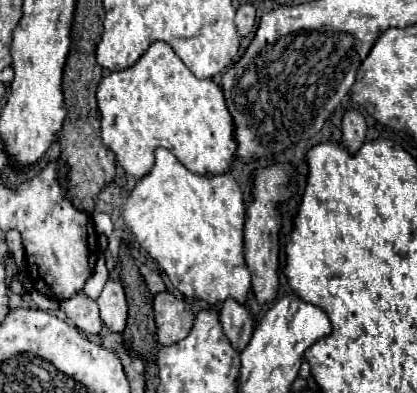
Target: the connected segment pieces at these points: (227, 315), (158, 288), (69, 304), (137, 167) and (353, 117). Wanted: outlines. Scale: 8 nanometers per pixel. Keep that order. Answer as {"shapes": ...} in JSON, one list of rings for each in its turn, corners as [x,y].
{"shapes":[[[[225,300],[221,306],[221,326],[225,336],[229,338],[231,346],[241,352],[245,350],[245,346],[251,340],[253,334],[253,320],[249,316],[249,312],[237,304],[235,300]]],[[[143,264],[139,270],[141,270],[143,278],[145,278],[145,284],[147,284],[147,288],[149,288],[153,294],[165,292],[165,282],[163,282],[163,278],[161,278],[161,274],[159,274],[157,270],[151,270],[151,268],[147,268],[145,264]]],[[[83,292],[75,294],[69,300],[61,302],[61,310],[73,320],[73,324],[85,332],[85,334],[99,334],[103,328],[103,322],[99,318],[99,308],[97,302],[87,298]]],[[[153,42],[135,66],[105,74],[97,88],[97,102],[101,112],[101,138],[105,146],[115,154],[125,172],[137,180],[153,170],[153,152],[157,148],[167,148],[183,166],[201,176],[225,174],[233,166],[237,150],[235,128],[221,88],[213,80],[195,78],[193,72],[175,56],[171,46],[165,42]]],[[[349,110],[343,116],[343,126],[341,126],[341,144],[343,148],[353,156],[357,154],[357,150],[361,148],[361,144],[365,142],[365,134],[367,134],[367,126],[365,126],[365,118],[355,112]]]]}

